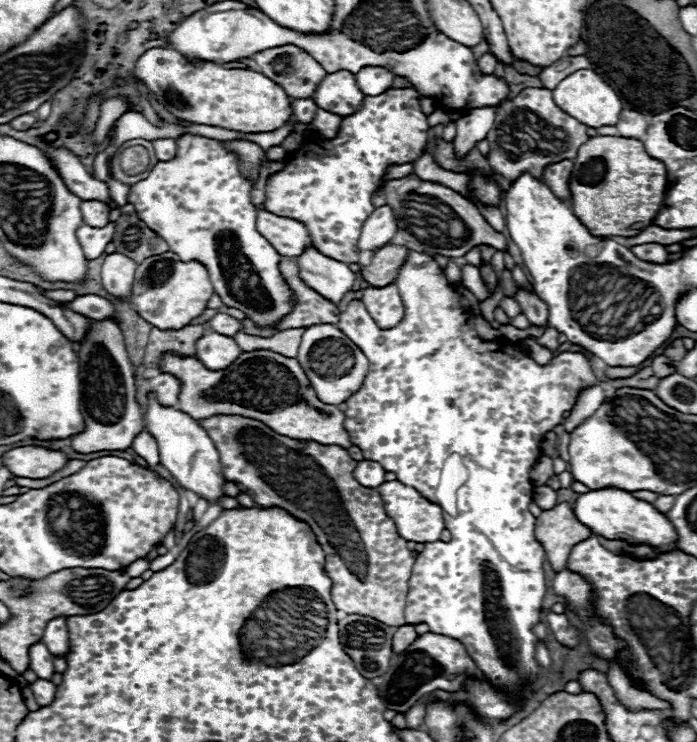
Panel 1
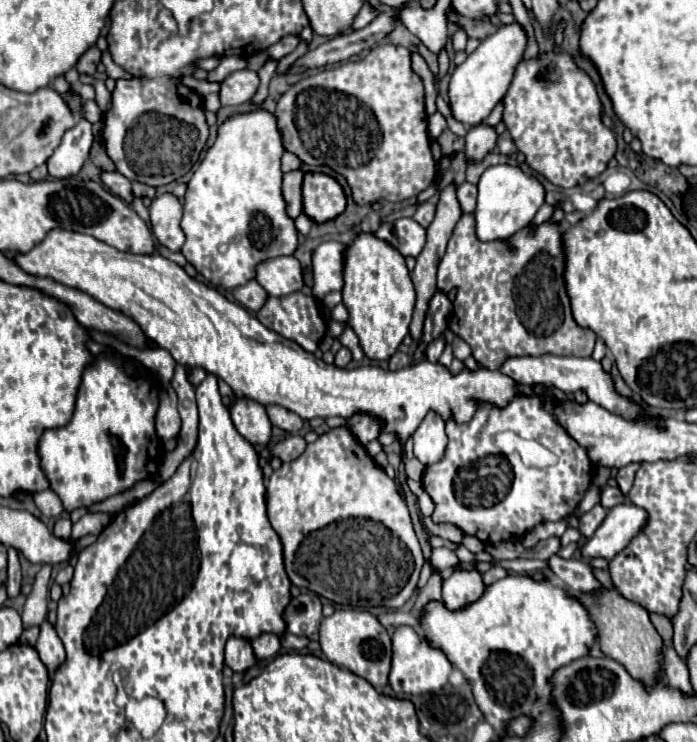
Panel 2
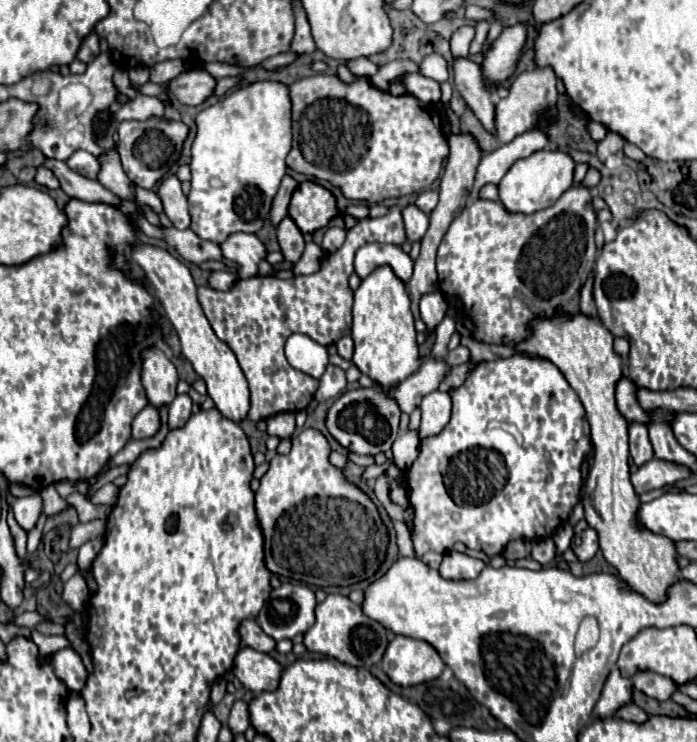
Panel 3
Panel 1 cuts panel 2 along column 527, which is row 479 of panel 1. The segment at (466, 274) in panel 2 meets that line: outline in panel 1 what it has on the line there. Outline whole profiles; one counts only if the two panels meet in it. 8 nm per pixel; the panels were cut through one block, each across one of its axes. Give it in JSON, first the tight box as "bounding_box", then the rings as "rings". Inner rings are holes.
{"bounding_box":[200,416,414,626],"rings":[[[212,416],[202,420],[200,426],[208,430],[216,450],[220,450],[220,462],[224,466],[224,478],[238,484],[242,492],[252,496],[262,508],[282,508],[294,518],[306,522],[316,534],[318,544],[326,556],[326,574],[332,584],[332,600],[338,610],[346,614],[360,614],[376,618],[388,626],[404,626],[404,604],[408,596],[408,580],[412,574],[414,556],[406,548],[406,540],[396,532],[396,524],[388,518],[384,502],[376,490],[368,490],[352,476],[356,460],[350,458],[348,450],[336,444],[318,444],[310,440],[294,440],[280,436],[258,420],[242,416]]]}

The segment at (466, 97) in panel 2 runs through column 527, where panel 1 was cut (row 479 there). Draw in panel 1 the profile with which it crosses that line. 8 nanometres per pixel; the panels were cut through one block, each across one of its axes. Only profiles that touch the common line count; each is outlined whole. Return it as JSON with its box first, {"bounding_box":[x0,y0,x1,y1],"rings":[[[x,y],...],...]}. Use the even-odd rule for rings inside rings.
{"bounding_box":[2,446,68,480],"rings":[[[20,446],[2,454],[2,464],[20,478],[44,480],[68,464],[68,456],[42,446]]]}

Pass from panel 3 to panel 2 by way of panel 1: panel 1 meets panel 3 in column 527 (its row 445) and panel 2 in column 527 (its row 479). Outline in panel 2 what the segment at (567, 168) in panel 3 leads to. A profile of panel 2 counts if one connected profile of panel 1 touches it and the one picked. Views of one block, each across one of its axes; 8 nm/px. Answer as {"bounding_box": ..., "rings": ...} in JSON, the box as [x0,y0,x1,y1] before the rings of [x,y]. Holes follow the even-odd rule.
{"bounding_box":[474,164,546,242],"rings":[[[498,164],[498,166],[486,168],[478,182],[478,206],[474,210],[478,238],[484,242],[510,238],[520,228],[532,222],[538,208],[544,204],[544,196],[546,196],[546,190],[542,182],[530,174],[524,174],[518,166]]]}

